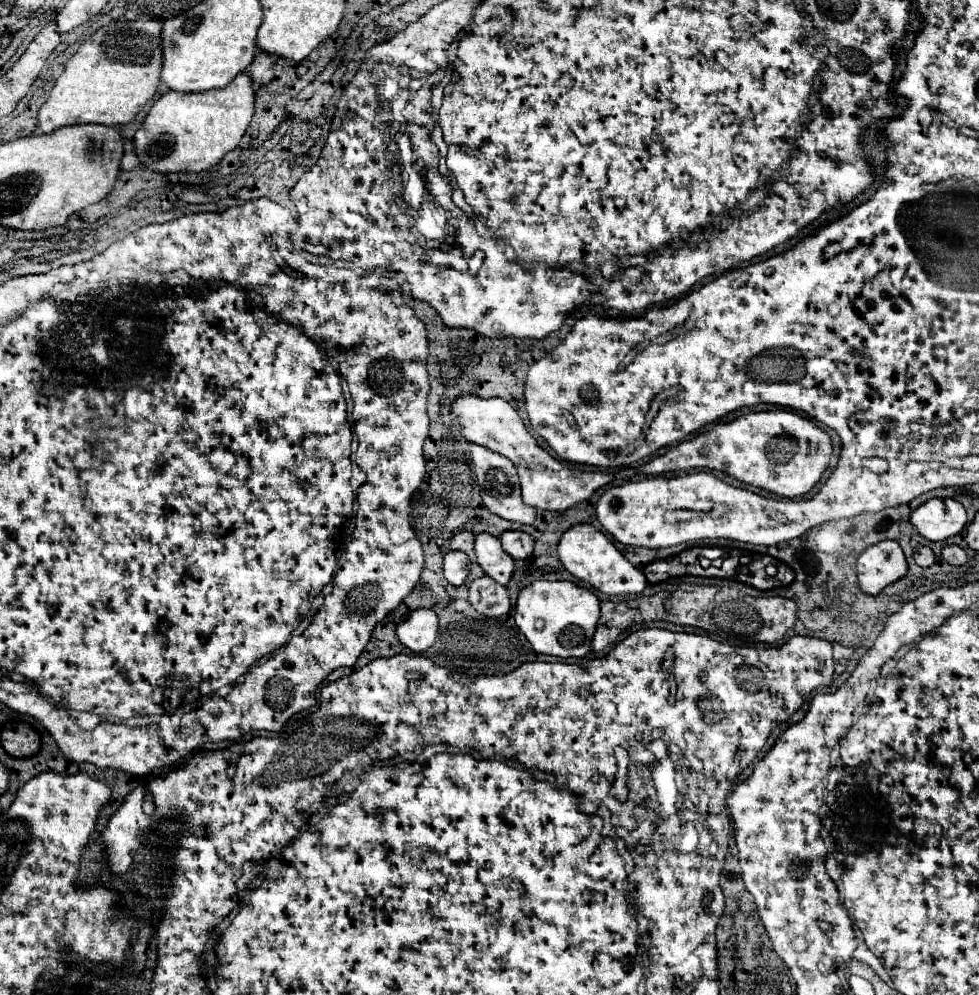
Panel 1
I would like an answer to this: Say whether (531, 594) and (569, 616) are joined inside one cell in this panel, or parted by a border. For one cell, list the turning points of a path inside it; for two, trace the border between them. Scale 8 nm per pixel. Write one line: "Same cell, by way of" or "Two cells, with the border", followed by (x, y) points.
Same cell, by way of (548, 611)

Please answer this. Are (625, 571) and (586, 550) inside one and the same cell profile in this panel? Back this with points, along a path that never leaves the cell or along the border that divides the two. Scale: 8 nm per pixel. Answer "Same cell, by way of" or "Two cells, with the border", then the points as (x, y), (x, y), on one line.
Same cell, by way of (610, 557)

